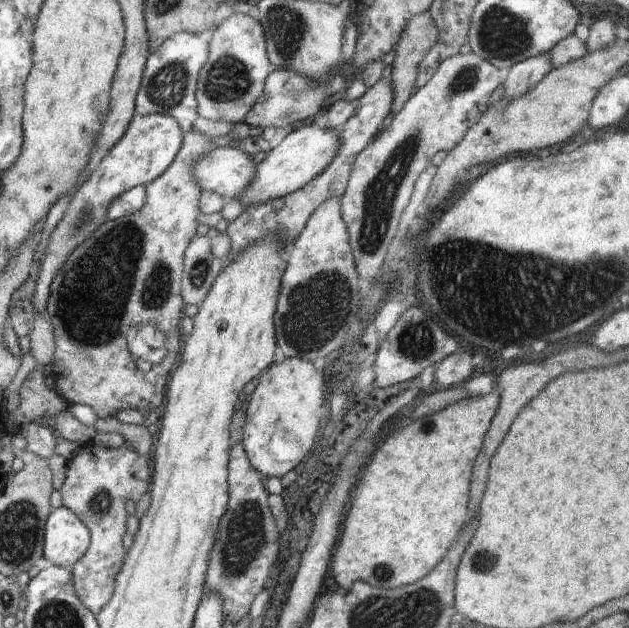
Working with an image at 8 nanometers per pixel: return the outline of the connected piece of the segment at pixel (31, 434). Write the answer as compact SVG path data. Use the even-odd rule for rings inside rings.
M38 421L29 422L22 425L19 432L21 432L23 439L26 441L23 452L31 452L47 460L54 455L53 450L57 433L50 422L46 425Z

